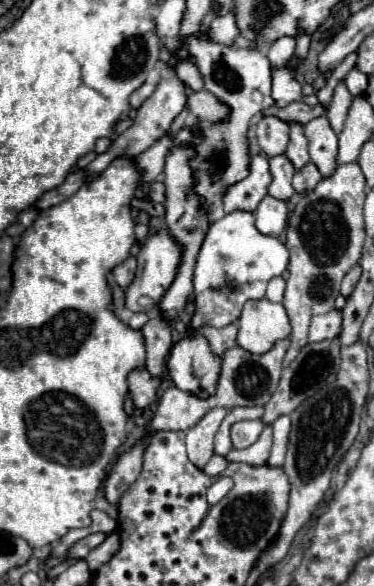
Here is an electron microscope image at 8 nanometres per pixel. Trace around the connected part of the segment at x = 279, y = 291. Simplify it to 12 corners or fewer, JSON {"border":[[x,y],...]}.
{"border":[[274,277],[268,283],[266,299],[280,303],[286,281]]}

